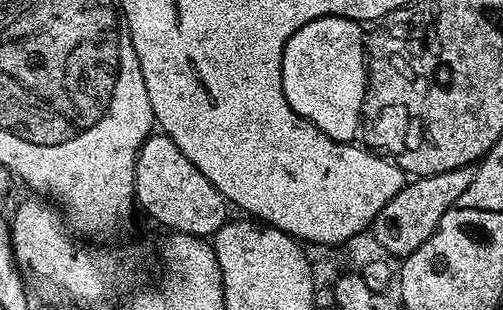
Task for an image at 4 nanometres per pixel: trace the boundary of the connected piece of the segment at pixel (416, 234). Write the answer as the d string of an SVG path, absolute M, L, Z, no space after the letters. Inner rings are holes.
M461 166L448 172L440 172L436 176L407 181L406 185L400 188L400 192L396 192L396 196L392 196L392 200L388 200L388 204L384 204L384 208L380 208L380 212L375 216L372 227L375 244L380 249L387 250L382 251L387 255L395 254L395 259L398 260L416 252L416 248L420 248L420 244L427 242L432 232L436 232L440 216L444 216L444 212L448 212L448 208L452 208L452 204L456 204L460 196L464 196L464 188L472 184L474 171L474 166Z

